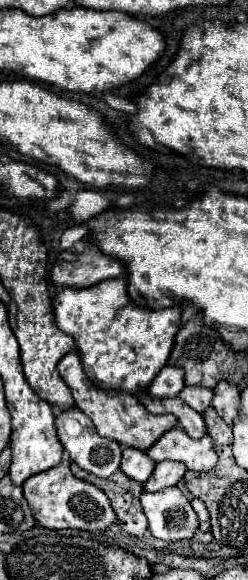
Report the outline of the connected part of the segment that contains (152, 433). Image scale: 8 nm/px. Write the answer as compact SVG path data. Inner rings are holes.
M74 351L64 355L64 359L58 363L58 373L64 379L64 383L68 385L68 389L72 391L76 407L86 417L90 417L98 435L102 435L106 439L114 439L114 441L118 441L120 445L126 445L126 447L148 451L154 445L154 439L158 439L158 435L164 435L166 431L170 431L178 425L174 415L152 415L150 411L146 411L146 407L134 395L94 387L94 383L90 383L86 379L82 365L80 365L80 357Z

